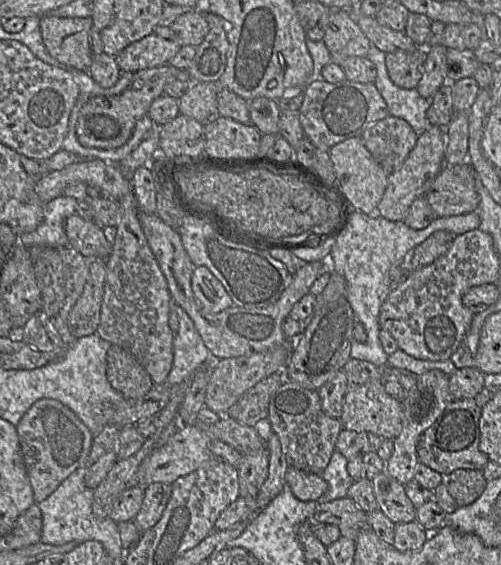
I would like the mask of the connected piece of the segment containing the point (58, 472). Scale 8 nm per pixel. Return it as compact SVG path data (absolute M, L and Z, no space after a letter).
M49 398L36 401L22 416L16 431L35 504L44 501L76 469L85 466L94 438L72 410Z

